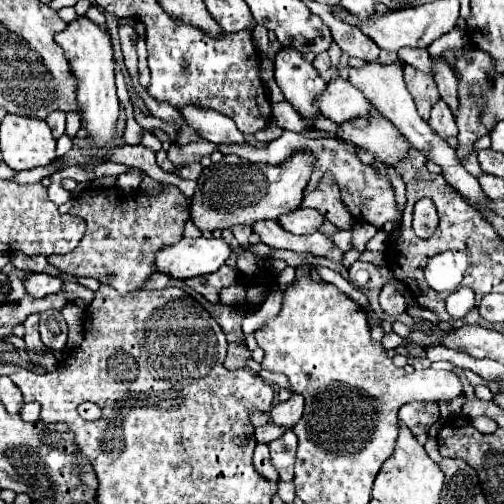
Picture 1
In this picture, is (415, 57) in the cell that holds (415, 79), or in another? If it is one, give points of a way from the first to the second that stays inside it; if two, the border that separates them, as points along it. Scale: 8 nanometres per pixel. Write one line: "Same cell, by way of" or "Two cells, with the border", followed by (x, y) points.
Two cells, with the border (404, 65), (411, 65), (415, 68), (418, 68), (419, 70), (422, 70), (423, 72), (432, 74)

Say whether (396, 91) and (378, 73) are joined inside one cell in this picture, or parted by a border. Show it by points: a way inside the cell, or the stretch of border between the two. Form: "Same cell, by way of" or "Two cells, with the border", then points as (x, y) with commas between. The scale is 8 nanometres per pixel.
Same cell, by way of (383, 87)

